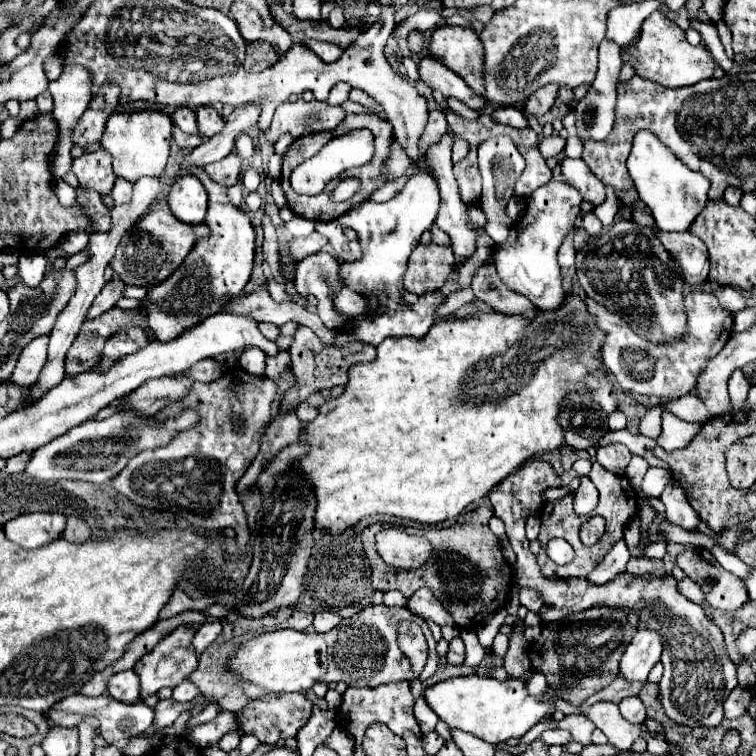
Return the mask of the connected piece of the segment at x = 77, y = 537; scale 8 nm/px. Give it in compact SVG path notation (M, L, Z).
M68 515L66 517L66 529L64 529L62 537L72 541L72 543L88 541L92 537L92 529L88 527L88 523L80 515Z

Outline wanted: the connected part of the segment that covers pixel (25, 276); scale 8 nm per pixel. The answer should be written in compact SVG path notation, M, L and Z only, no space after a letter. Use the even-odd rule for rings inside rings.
M24 253L18 263L18 275L26 285L36 287L40 285L48 263L50 259L44 253Z

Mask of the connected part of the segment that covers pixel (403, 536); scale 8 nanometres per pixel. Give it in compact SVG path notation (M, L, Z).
M396 527L378 531L376 547L380 557L398 569L416 569L432 555L432 543L426 537L410 535Z

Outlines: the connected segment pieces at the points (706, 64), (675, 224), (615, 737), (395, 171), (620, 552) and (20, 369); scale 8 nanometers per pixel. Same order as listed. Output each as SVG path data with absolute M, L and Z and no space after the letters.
M660 11L652 13L640 31L640 37L628 47L622 49L624 63L630 63L636 75L656 81L664 87L688 87L696 85L702 79L710 79L714 71L714 59L704 47L692 47L686 41L684 31L680 31L670 19L666 19Z
M638 131L632 141L632 151L628 157L628 173L634 181L634 187L640 199L652 211L652 217L660 231L686 231L688 225L698 217L708 201L710 181L688 169L654 133Z
M597 702L585 715L606 735L608 742L621 751L630 750L638 739L646 741L647 735L651 734L644 723L631 724L623 719L618 705L612 702Z
M394 141L392 147L390 147L390 155L384 163L384 169L386 169L386 175L388 179L398 179L404 175L404 171L410 167L412 163L408 161L408 155L404 155L404 149Z
M618 541L610 553L600 561L600 565L596 565L596 569L592 569L586 577L586 581L594 583L594 585L604 585L608 581L612 581L618 573L626 571L626 563L630 559L630 551L626 549L624 541Z
M36 337L22 349L16 369L10 377L12 383L16 383L20 387L34 385L46 359L48 359L48 337Z

